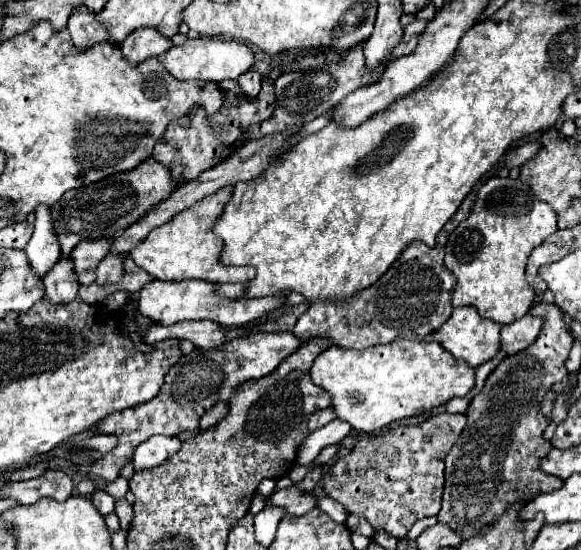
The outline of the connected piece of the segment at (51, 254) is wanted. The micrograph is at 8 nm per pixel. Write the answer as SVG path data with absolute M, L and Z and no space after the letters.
M37 207L35 211L35 231L31 241L25 247L27 259L31 269L43 277L45 273L51 271L51 267L59 261L61 253L59 253L59 243L57 237L53 233L53 223L51 223L51 215L49 215L49 207Z

